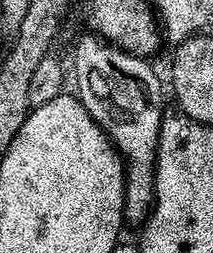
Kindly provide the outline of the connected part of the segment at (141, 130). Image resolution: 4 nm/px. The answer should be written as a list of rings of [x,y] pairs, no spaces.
[[[89,37],[74,50],[72,86],[74,82],[78,101],[122,155],[126,172],[125,221],[142,224],[154,206],[154,158],[158,155],[158,133],[164,113],[162,82],[147,59],[129,54],[105,38]]]

